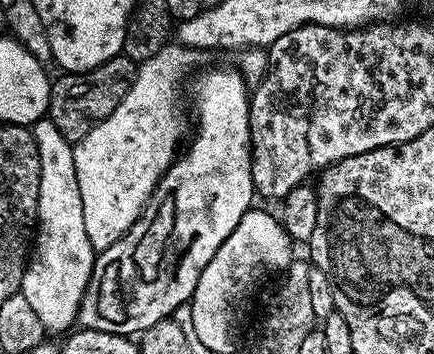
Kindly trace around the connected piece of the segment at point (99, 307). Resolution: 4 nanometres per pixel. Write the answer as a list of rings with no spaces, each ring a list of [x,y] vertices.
[[[238,68],[207,69],[196,79],[195,121],[195,138],[192,139],[187,154],[185,154],[185,149],[185,152],[176,156],[168,169],[163,172],[163,176],[159,179],[159,186],[151,192],[150,199],[143,207],[142,215],[135,220],[133,227],[129,227],[129,231],[121,239],[117,239],[117,243],[113,243],[108,249],[102,250],[96,256],[95,266],[91,272],[91,281],[87,284],[87,290],[83,296],[77,318],[78,324],[82,328],[124,335],[138,335],[144,333],[149,327],[153,327],[153,323],[168,320],[175,310],[190,302],[193,291],[197,287],[197,279],[201,279],[201,271],[205,271],[205,267],[209,263],[209,259],[213,259],[217,247],[221,247],[221,243],[225,243],[225,239],[229,239],[229,235],[237,227],[237,223],[241,223],[241,219],[246,215],[247,210],[252,208],[253,201],[251,201],[251,197],[256,196],[256,191],[251,178],[251,98],[248,82]]]

